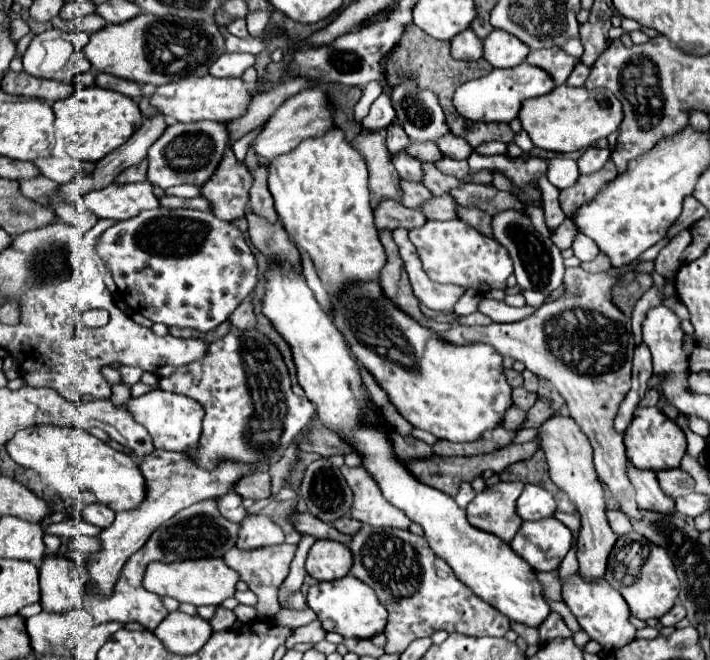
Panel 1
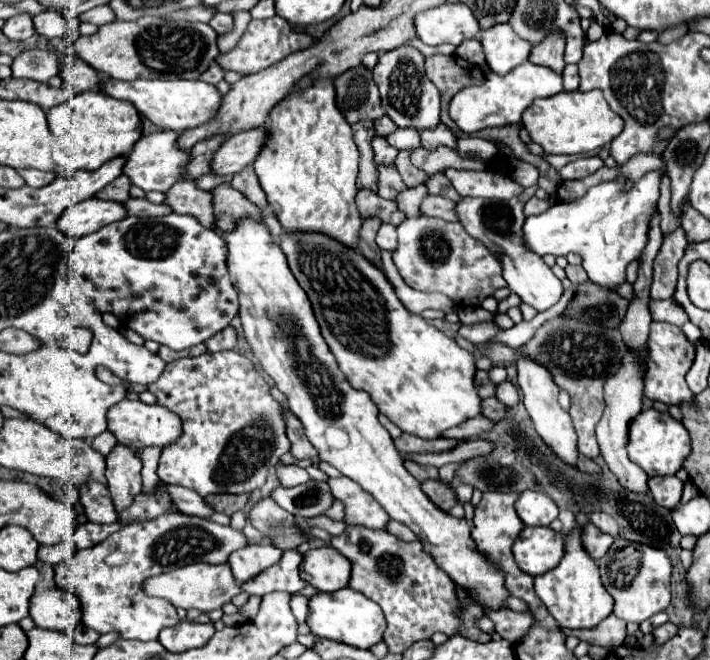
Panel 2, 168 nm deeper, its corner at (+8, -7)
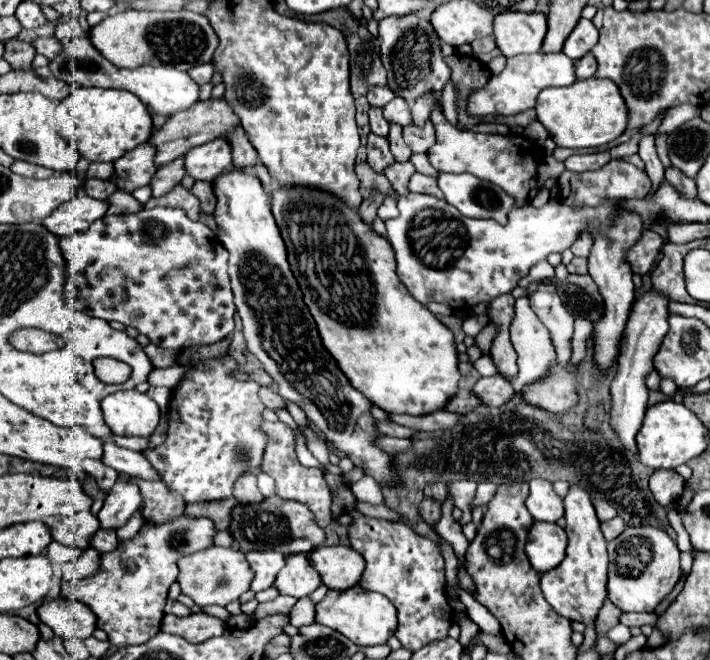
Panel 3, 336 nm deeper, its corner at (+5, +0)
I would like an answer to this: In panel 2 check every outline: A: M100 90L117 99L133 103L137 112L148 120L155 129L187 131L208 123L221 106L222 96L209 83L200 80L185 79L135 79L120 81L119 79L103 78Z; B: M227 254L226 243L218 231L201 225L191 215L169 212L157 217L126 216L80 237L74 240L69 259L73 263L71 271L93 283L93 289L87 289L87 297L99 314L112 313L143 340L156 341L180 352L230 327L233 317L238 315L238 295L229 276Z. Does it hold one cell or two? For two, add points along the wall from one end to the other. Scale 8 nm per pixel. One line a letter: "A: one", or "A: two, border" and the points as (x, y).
A: one
B: one

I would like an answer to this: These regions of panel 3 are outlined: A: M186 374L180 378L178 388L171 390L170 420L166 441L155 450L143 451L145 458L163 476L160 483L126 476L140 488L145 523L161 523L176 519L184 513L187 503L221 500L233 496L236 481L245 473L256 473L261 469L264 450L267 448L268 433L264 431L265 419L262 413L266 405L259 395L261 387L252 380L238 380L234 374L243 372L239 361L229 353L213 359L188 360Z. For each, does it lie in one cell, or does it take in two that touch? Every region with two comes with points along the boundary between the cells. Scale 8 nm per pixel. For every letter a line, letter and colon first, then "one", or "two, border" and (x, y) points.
A: two, border (162, 481), (175, 491), (187, 502)

